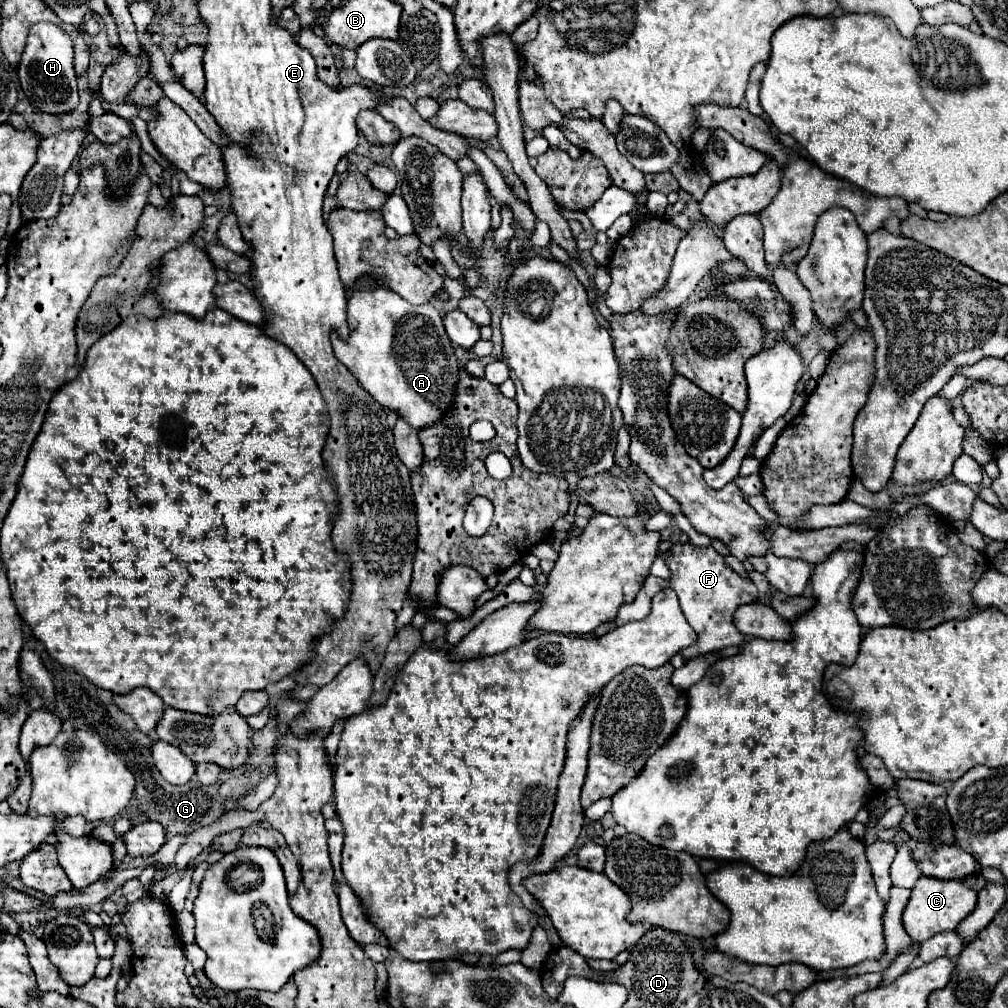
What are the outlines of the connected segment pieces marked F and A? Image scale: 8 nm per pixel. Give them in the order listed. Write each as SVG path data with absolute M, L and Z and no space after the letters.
M675 543L671 545L667 559L667 567L671 569L669 587L675 589L679 597L679 605L697 633L697 641L681 651L683 659L699 657L711 651L719 651L731 645L743 645L745 635L737 631L733 625L733 613L741 604L750 603L757 598L757 588L752 581L735 573L727 563L725 557L719 555L713 547L699 547L693 543Z
M363 275L347 291L347 323L349 337L343 339L331 331L331 343L337 359L349 367L357 381L387 409L403 415L415 429L435 423L451 405L455 395L455 383L459 379L459 361L455 357L453 345L443 329L441 313L431 305L411 305L395 291L383 287L375 277Z

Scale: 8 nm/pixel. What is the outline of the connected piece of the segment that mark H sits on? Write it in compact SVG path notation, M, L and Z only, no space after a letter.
M35 23L31 27L17 75L27 99L43 113L65 115L71 113L79 103L77 79L73 71L73 43L69 35L55 23Z

